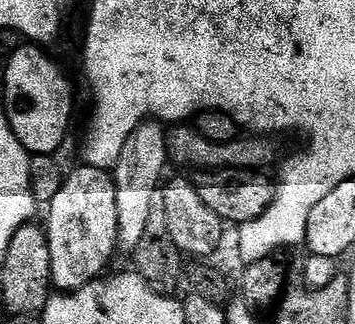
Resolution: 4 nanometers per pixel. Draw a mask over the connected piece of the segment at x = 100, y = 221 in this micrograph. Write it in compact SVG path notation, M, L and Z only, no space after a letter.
M80 165L78 169L64 177L62 188L49 203L48 210L51 211L47 214L47 222L45 221L51 257L51 280L54 289L59 292L80 290L88 286L90 282L96 281L104 273L102 270L110 264L115 250L120 249L114 177L108 171L98 170L92 166Z

